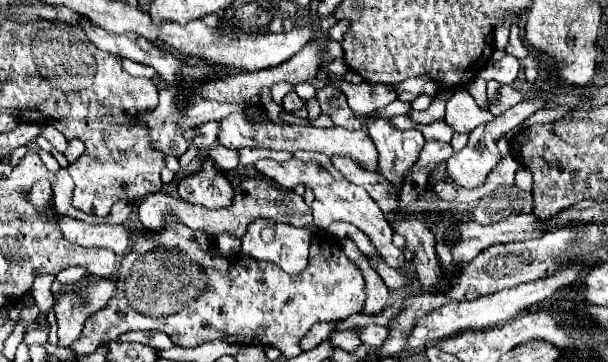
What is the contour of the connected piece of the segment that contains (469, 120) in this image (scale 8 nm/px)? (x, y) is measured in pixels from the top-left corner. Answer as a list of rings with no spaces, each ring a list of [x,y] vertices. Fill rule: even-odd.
[[[467,89],[454,91],[454,95],[446,101],[446,123],[454,129],[454,133],[470,133],[480,123],[492,121],[494,117],[488,111],[482,111]]]

